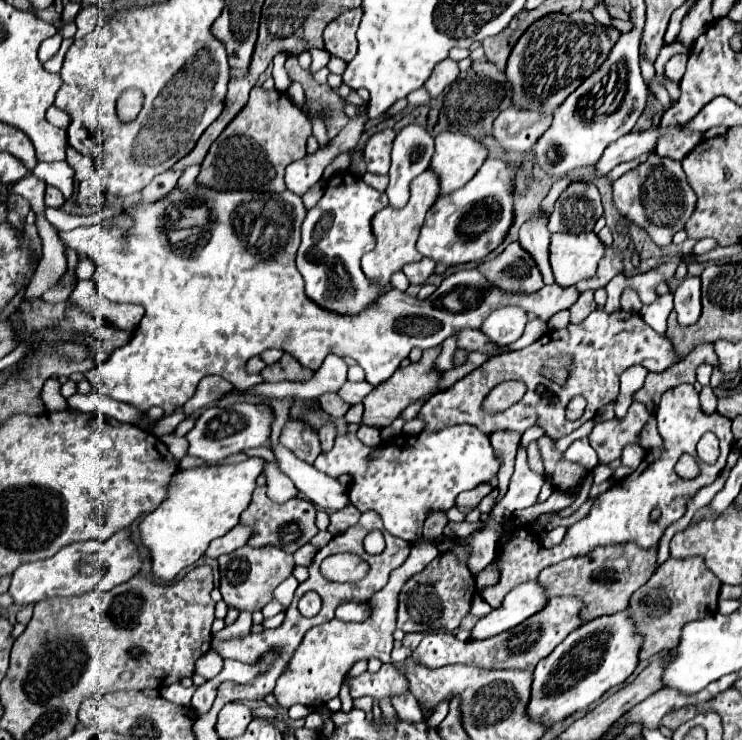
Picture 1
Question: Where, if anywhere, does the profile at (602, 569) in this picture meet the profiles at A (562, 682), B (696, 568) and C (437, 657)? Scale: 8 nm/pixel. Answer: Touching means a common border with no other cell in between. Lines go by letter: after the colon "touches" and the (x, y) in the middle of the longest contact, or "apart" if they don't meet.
A: touches (603, 615)
B: touches (640, 586)
C: touches (571, 596)

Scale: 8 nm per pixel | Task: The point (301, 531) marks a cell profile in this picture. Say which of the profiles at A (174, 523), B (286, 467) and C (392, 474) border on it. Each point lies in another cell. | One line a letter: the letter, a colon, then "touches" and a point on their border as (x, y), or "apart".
A: touches (247, 505)
B: touches (310, 501)
C: apart

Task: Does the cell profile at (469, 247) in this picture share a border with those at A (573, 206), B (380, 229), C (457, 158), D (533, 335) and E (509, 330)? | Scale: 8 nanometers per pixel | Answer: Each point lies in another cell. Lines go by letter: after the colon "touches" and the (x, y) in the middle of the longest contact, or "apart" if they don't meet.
A: apart
B: touches (421, 227)
C: touches (466, 182)
D: apart
E: apart

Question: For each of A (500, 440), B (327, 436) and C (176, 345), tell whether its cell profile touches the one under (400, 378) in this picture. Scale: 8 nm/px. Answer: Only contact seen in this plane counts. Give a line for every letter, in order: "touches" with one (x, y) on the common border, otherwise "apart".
A: apart
B: apart
C: touches (389, 377)

